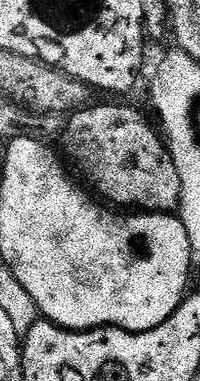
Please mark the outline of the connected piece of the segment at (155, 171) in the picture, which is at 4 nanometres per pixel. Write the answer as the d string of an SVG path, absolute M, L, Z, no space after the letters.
M92 104L86 109L80 109L70 114L71 122L63 133L63 145L67 153L79 164L79 169L95 184L100 198L108 197L115 207L126 207L131 211L145 213L174 214L179 208L181 183L177 175L175 160L165 144L164 138L138 113L127 105Z

